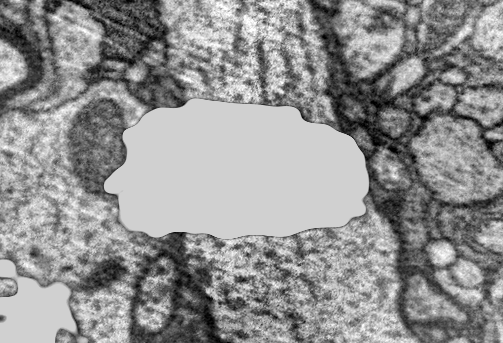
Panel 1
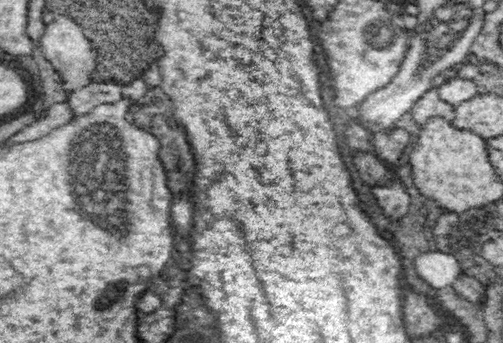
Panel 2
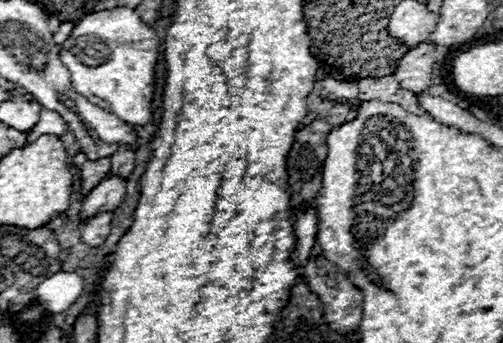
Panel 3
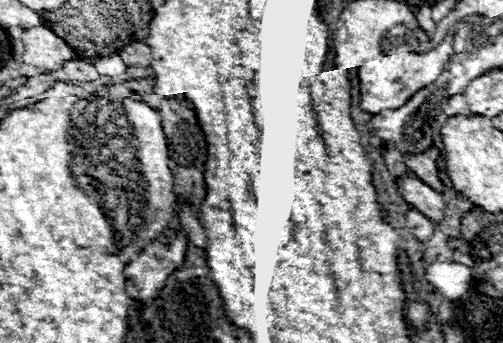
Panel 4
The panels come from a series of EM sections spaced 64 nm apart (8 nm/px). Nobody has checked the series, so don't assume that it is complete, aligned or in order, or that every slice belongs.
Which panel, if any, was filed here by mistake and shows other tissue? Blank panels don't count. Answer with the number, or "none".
none

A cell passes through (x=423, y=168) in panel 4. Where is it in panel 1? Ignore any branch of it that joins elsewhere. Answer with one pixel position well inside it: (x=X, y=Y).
(x=393, y=123)

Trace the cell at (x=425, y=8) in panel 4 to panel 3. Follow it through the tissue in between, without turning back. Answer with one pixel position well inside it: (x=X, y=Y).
(x=63, y=32)

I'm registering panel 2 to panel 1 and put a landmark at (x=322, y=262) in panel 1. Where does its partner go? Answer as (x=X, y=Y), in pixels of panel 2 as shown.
(x=323, y=280)

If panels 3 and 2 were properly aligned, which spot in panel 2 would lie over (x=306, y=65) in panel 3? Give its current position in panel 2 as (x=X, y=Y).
(x=168, y=67)

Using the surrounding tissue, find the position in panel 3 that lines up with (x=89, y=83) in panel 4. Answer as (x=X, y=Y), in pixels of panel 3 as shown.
(x=368, y=104)

